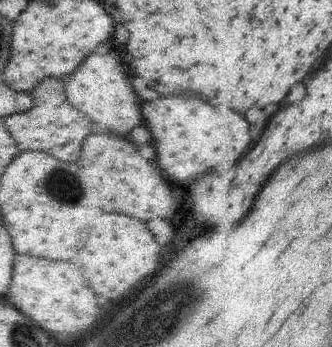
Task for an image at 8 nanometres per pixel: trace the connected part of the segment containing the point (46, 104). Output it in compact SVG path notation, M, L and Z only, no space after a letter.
M53 77L42 80L33 91L32 98L34 106L30 110L2 119L18 149L21 152L40 150L62 162L77 162L84 140L92 133L93 123L68 103L64 81Z

